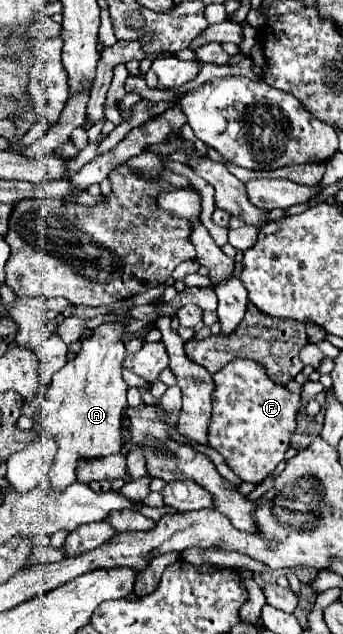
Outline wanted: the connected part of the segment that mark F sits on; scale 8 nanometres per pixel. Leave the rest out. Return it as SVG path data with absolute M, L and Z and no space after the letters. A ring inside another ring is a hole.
M233 359L213 377L213 413L207 429L207 445L225 457L225 463L247 483L263 481L293 445L301 397L273 383L263 365L253 359ZM253 365L253 375L251 375Z

